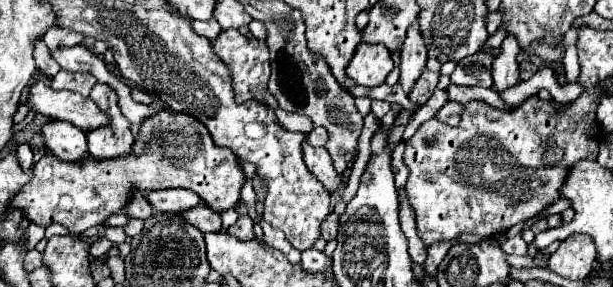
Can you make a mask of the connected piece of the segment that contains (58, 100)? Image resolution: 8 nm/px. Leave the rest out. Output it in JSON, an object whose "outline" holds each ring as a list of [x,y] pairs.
{"outline":[[[40,74],[36,84],[30,88],[30,100],[34,102],[36,112],[54,120],[70,122],[84,132],[110,126],[108,114],[102,112],[90,98],[68,90],[52,90],[50,78],[44,74]]]}

